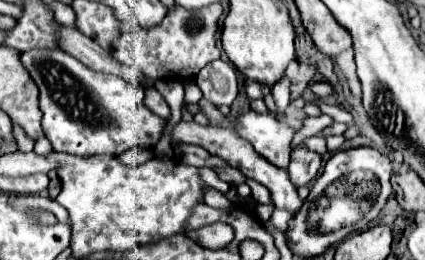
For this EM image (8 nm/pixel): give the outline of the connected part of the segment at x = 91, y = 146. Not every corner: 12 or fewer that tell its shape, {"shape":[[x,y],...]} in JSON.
{"shape":[[28,50],[54,150],[154,148],[140,86],[62,50]]}

